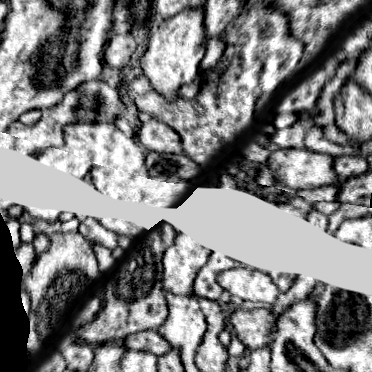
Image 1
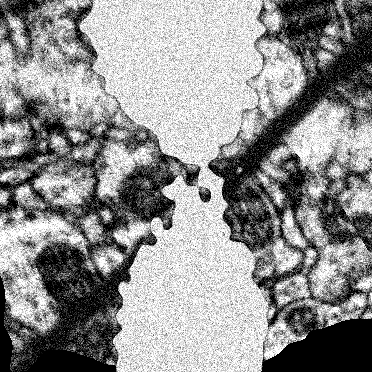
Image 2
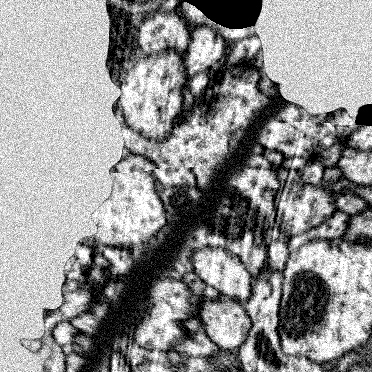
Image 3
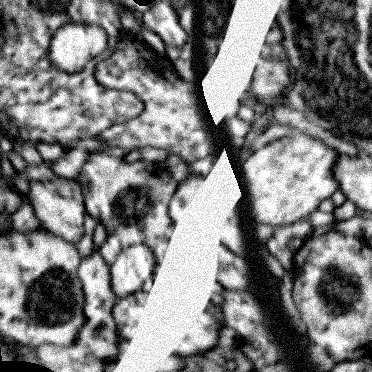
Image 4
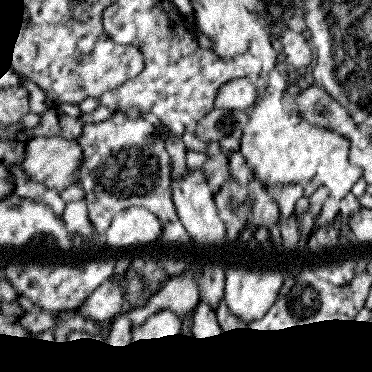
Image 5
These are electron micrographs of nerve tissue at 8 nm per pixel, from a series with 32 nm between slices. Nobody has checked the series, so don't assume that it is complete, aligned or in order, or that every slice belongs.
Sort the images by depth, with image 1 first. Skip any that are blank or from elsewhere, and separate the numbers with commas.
1, 5, 3, 2, 4

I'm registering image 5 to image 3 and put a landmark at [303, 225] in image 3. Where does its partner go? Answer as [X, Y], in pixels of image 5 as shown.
[49, 182]

